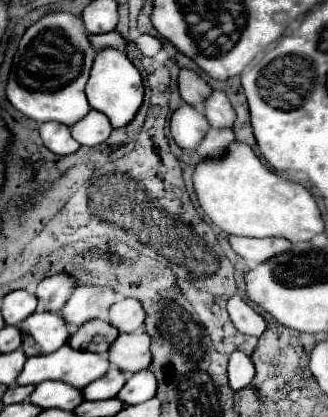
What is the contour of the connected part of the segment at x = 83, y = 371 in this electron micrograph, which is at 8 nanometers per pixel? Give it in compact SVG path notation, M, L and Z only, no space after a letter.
M63 345L63 349L57 349L55 353L29 357L23 371L17 377L17 383L39 385L47 379L55 379L75 385L77 389L83 389L95 379L103 377L107 371L109 371L107 355L77 351L69 345Z

